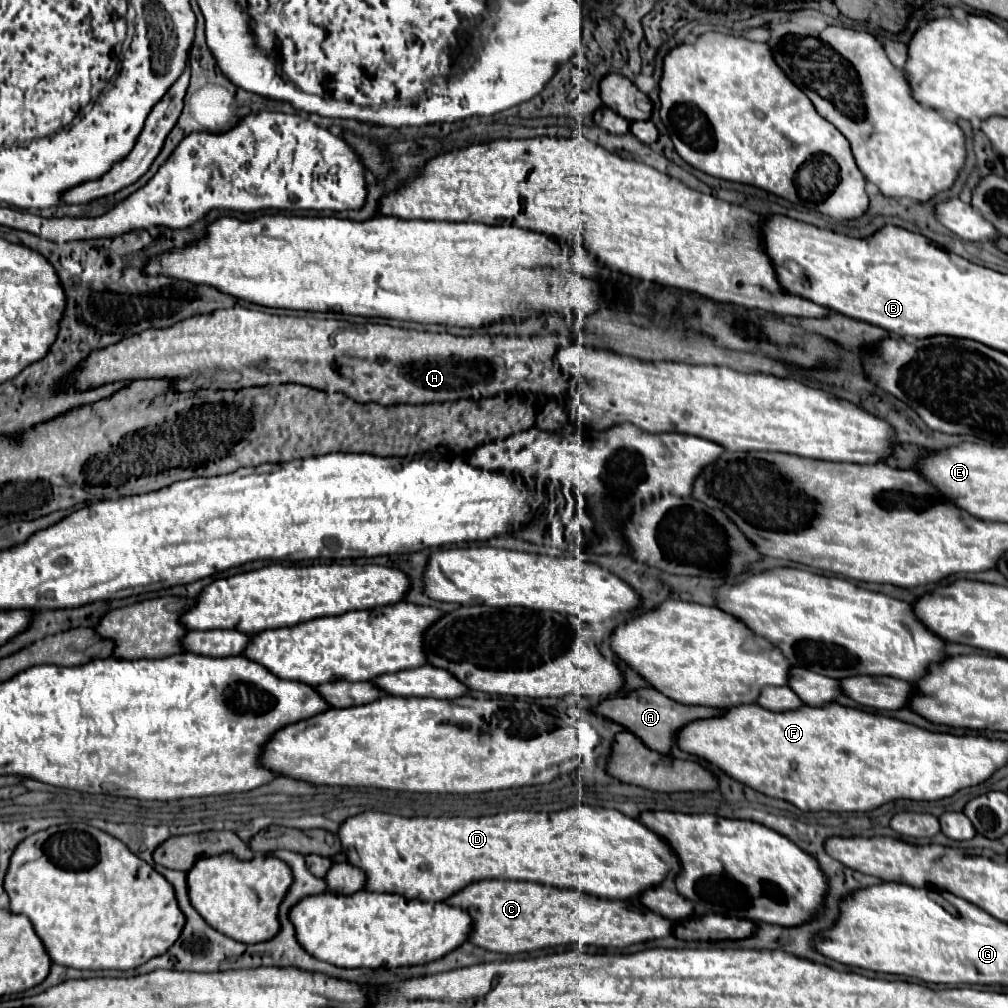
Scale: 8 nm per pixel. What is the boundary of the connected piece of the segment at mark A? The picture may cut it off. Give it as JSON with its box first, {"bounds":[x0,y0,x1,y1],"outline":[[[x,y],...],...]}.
{"bounds":[594,687,722,755],"outline":[[[642,687],[642,689],[636,689],[636,691],[632,691],[628,695],[622,695],[622,697],[604,699],[598,705],[594,705],[594,711],[598,715],[622,725],[624,729],[634,733],[648,749],[658,751],[662,755],[670,753],[670,749],[674,747],[674,731],[676,729],[688,725],[694,719],[704,719],[704,717],[712,717],[712,715],[722,713],[722,711],[710,709],[710,707],[690,707],[690,705],[676,703],[676,701],[664,697],[662,693],[654,691],[652,687]]]}

